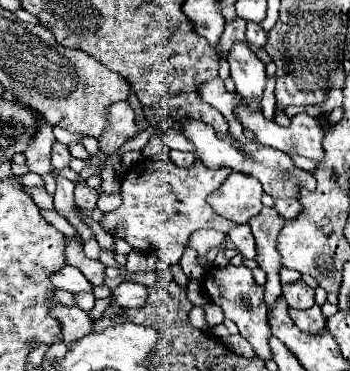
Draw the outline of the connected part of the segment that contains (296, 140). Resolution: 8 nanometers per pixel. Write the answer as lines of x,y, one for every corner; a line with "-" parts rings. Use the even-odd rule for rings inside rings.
247,105
237,107
237,115
243,127
253,131
261,145
269,145
289,155
303,155
313,161
321,161
325,153
321,145
323,129
317,119
309,115
295,115
293,125
289,127
279,127
275,121
267,121
263,113
251,111

